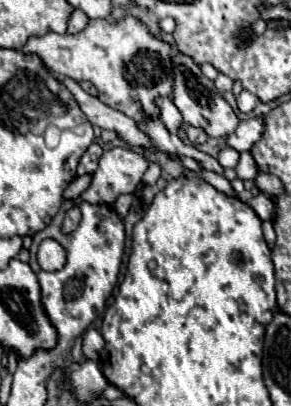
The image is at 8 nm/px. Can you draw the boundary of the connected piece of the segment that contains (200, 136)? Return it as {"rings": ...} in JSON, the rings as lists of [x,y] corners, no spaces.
{"rings":[[[183,124],[183,128],[185,128],[185,132],[187,132],[187,136],[193,144],[203,144],[209,138],[203,128],[195,128],[195,126],[189,126],[189,124]]]}

